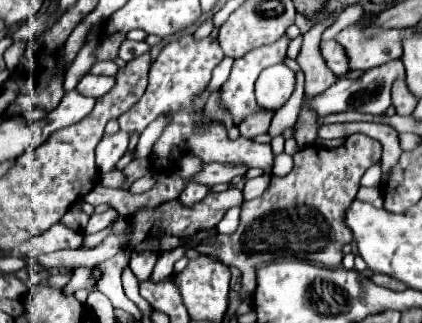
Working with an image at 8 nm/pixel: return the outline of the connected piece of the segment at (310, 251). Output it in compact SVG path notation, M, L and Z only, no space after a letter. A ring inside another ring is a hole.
M351 134L341 148L325 148L324 152L323 147L320 149L313 144L301 148L293 160L295 166L287 176L273 176L259 198L243 202L237 232L229 238L225 238L225 234L217 234L211 244L195 246L199 254L213 256L225 264L237 266L243 272L239 292L241 300L255 290L253 272L257 264L279 258L299 258L329 268L341 266L341 248L353 240L353 234L345 228L343 212L345 206L355 200L363 172L381 160L381 144L365 134ZM313 210L319 214L313 214Z

